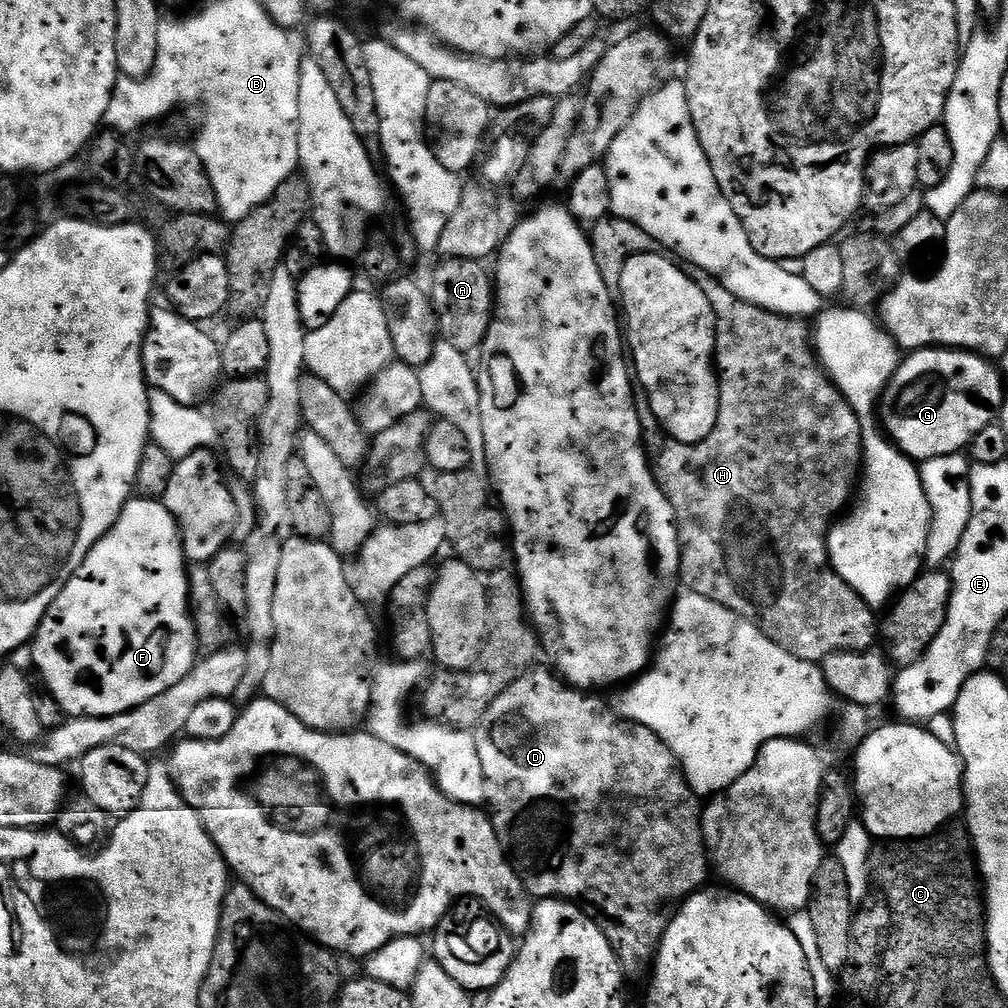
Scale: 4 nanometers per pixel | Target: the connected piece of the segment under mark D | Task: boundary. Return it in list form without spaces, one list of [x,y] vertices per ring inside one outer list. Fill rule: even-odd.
[[[533,666],[523,672],[486,710],[482,722],[475,729],[476,749],[478,758],[482,762],[482,774],[486,786],[486,804],[492,807],[490,819],[496,837],[500,839],[500,847],[504,849],[511,865],[520,877],[521,885],[529,897],[537,901],[567,900],[575,904],[589,916],[606,934],[614,954],[620,959],[625,977],[647,977],[652,971],[656,958],[656,951],[660,948],[662,938],[668,929],[668,923],[675,916],[677,908],[695,892],[701,891],[708,880],[710,872],[710,853],[704,842],[704,826],[702,823],[702,800],[696,791],[688,784],[684,769],[680,767],[676,756],[646,726],[626,720],[611,703],[603,700],[603,695],[593,694],[588,690],[573,688],[565,682],[555,671],[547,667]]]

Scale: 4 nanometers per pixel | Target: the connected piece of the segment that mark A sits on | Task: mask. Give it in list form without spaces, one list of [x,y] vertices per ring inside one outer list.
[[[447,258],[439,261],[441,264],[432,272],[432,288],[430,295],[432,304],[436,307],[436,315],[440,318],[440,336],[450,346],[472,354],[483,345],[486,334],[492,325],[494,315],[494,280],[484,269],[479,260],[463,260],[462,258]]]

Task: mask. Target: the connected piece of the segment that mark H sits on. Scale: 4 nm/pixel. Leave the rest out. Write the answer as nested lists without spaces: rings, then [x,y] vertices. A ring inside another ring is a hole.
[[[685,263],[683,270],[706,294],[713,304],[716,315],[715,367],[718,369],[718,376],[722,381],[717,424],[704,441],[697,444],[683,444],[664,431],[660,420],[651,410],[646,390],[637,387],[634,392],[642,443],[648,453],[648,463],[652,465],[652,475],[655,476],[660,488],[666,494],[672,507],[672,513],[676,515],[676,533],[680,539],[679,583],[681,585],[684,583],[683,587],[687,591],[702,594],[702,598],[710,598],[714,602],[726,606],[734,614],[746,618],[751,624],[758,626],[758,630],[762,630],[762,634],[766,634],[766,638],[770,638],[770,642],[778,642],[778,646],[782,646],[782,650],[794,654],[794,658],[822,662],[835,652],[869,651],[875,645],[872,643],[875,640],[877,643],[878,640],[878,616],[876,620],[875,614],[872,613],[875,612],[873,605],[867,604],[851,586],[842,582],[842,578],[833,570],[832,564],[828,560],[828,529],[849,507],[862,476],[864,439],[858,414],[852,409],[845,396],[837,390],[836,383],[824,371],[820,358],[816,355],[813,329],[809,325],[807,328],[804,325],[807,323],[803,319],[767,312],[762,310],[762,306],[754,306],[750,302],[738,298],[738,294],[730,294],[730,290],[726,290],[726,286],[722,286],[722,282],[718,282],[718,278],[714,278],[714,274],[710,274],[698,266]]]

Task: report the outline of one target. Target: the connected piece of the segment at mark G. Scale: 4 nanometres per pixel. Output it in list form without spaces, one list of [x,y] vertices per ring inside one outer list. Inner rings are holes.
[[[919,348],[917,352],[909,352],[900,361],[892,381],[884,387],[884,394],[880,397],[878,405],[878,420],[886,433],[887,439],[891,440],[905,456],[917,462],[923,462],[930,458],[942,458],[943,456],[954,456],[963,453],[968,447],[968,443],[985,426],[997,423],[1001,408],[1005,407],[1004,400],[1004,380],[1000,377],[1000,372],[995,368],[991,359],[977,356],[975,352],[965,352],[958,348]]]

